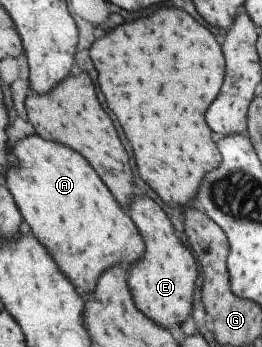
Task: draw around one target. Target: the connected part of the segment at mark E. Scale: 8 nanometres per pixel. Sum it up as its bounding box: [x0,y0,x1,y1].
[126,196,199,330]

